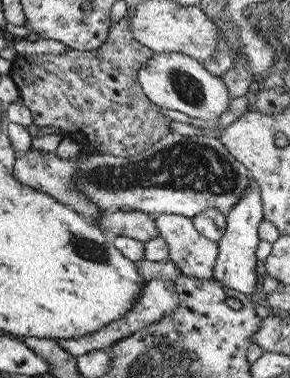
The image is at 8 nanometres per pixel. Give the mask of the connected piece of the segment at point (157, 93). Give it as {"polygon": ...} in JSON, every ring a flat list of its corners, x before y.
{"polygon":[[178,52,153,53,139,69,138,82,152,104,179,111,194,119,214,123,229,109,231,98,222,77,211,74,197,59]]}

